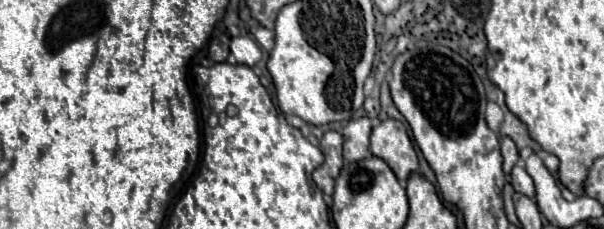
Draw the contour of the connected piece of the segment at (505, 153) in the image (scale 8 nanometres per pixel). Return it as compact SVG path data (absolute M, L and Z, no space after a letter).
M501 136L501 156L503 156L503 170L505 174L509 174L511 168L519 162L519 150L509 136Z

